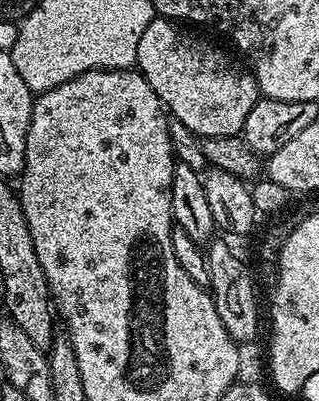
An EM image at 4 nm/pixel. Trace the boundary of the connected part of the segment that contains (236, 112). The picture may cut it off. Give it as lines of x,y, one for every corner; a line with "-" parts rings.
155,16
148,28
144,28
144,36
140,36
137,69
146,77
148,84
152,84
156,96
164,103
165,109
172,117
184,124
185,128
190,129
199,139
241,135
244,120
248,120
248,112
252,112
260,97
254,71
241,61
238,63
232,55
225,54
220,47
213,46
186,30
189,29
175,24
171,19

